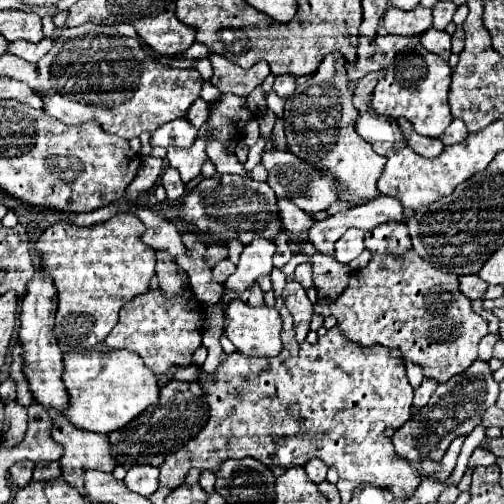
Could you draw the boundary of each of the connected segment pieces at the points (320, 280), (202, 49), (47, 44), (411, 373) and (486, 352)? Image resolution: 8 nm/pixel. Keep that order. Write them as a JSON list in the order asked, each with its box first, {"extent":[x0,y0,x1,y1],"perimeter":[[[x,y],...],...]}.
[{"extent":[310,255,350,301],"perimeter":[[[312,255],[310,265],[314,269],[314,287],[320,299],[334,301],[346,287],[350,279],[350,267],[338,263],[328,255]]]},{"extent":[168,42,213,60],"perimeter":[[[195,42],[189,49],[187,49],[183,54],[168,57],[170,60],[174,59],[197,59],[197,58],[206,58],[210,55],[213,51],[206,47],[204,44]]]},{"extent":[6,37,54,63],"perimeter":[[[48,37],[42,39],[40,43],[10,43],[6,53],[16,55],[16,57],[28,61],[28,63],[36,63],[36,61],[40,61],[52,49],[52,43],[54,41],[48,39]]]},{"extent":[404,361,424,389],"perimeter":[[[404,361],[404,363],[406,363],[406,373],[408,373],[408,379],[410,379],[410,385],[412,385],[414,389],[418,389],[418,387],[420,387],[420,383],[424,381],[422,369],[420,369],[418,365],[410,363],[410,361]]]},{"extent":[478,333,498,361],"perimeter":[[[488,333],[488,335],[480,341],[480,345],[478,345],[478,353],[480,353],[482,359],[486,359],[486,361],[492,359],[492,349],[494,349],[496,341],[498,341],[498,333]]]}]

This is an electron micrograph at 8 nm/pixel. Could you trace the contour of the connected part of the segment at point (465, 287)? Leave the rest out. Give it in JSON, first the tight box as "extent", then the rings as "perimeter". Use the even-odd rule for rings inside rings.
{"extent":[460,275,488,299],"perimeter":[[[462,275],[460,279],[460,291],[468,295],[468,299],[482,299],[488,283],[484,283],[478,275]]]}

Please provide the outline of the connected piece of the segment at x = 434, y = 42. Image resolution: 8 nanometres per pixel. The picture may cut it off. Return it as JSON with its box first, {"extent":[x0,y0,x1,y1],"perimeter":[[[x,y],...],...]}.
{"extent":[420,29,450,61],"perimeter":[[[428,29],[422,37],[420,43],[424,45],[426,51],[440,55],[442,59],[448,61],[450,57],[450,35],[446,31],[436,31],[436,29]]]}

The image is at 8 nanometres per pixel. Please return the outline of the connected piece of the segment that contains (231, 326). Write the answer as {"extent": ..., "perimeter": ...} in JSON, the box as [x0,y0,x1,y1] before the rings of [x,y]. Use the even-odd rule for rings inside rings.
{"extent":[226,299,282,357],"perimeter":[[[234,299],[226,309],[226,337],[242,355],[274,357],[282,351],[282,319],[276,307],[250,307]]]}

